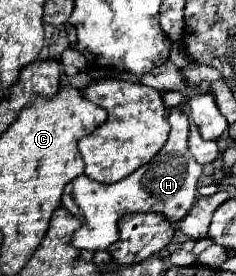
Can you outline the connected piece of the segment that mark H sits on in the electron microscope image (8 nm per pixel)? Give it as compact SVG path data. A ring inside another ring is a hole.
M172 108L168 114L168 122L172 130L164 148L148 164L138 168L128 178L120 180L118 184L102 184L90 180L88 176L78 176L70 184L66 184L62 194L62 206L82 222L82 228L72 238L74 248L90 252L108 250L108 246L118 240L118 220L124 214L158 212L164 214L164 218L174 224L182 220L186 212L190 212L196 200L198 180L202 176L202 164L198 164L188 150L188 134L190 134L188 116L182 110Z

